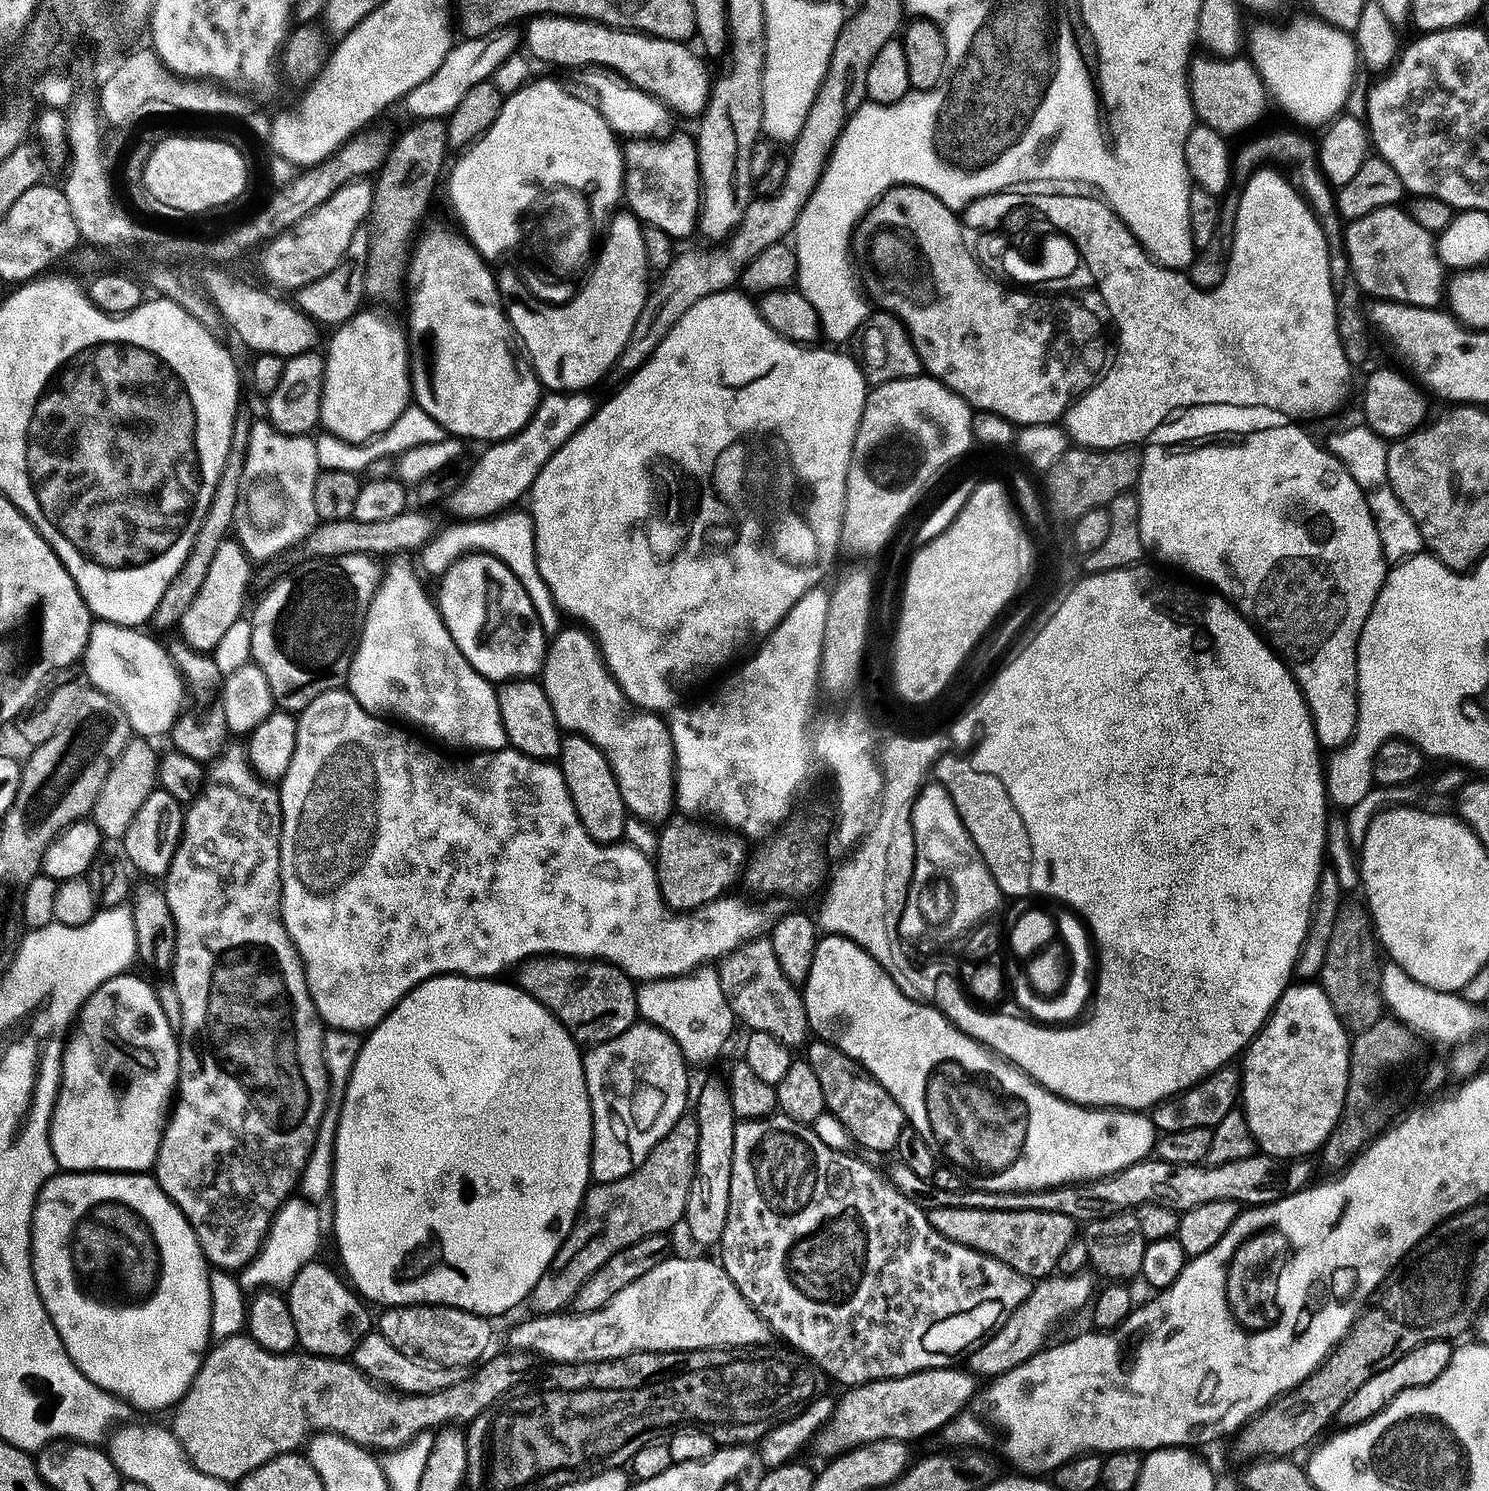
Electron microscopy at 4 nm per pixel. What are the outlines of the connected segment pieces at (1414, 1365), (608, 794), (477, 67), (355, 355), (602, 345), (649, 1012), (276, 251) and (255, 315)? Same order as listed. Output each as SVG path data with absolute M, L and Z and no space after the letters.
M1431 1340L1429 1344L1417 1344L1410 1354L1401 1356L1399 1360L1391 1361L1387 1366L1381 1367L1380 1371L1374 1374L1374 1378L1370 1378L1370 1382L1366 1382L1366 1386L1358 1390L1358 1394L1354 1394L1342 1406L1338 1415L1339 1423L1342 1422L1341 1425L1344 1426L1364 1424L1388 1408L1390 1402L1398 1394L1406 1390L1430 1386L1430 1382L1438 1382L1438 1378L1442 1378L1442 1374L1450 1366L1453 1351L1453 1345L1446 1340Z
M575 734L567 735L563 739L560 753L559 767L566 778L571 800L587 833L599 844L619 843L624 838L630 813L606 756L584 736Z
M510 27L489 39L465 39L462 44L457 43L446 58L446 62L442 62L438 74L434 74L434 78L426 78L426 82L422 82L418 90L411 92L402 102L402 108L405 108L413 116L411 119L416 122L444 120L452 116L454 110L458 110L458 105L462 103L462 98L466 98L466 94L470 94L474 86L489 83L509 56L515 55L520 50L522 34L517 30L515 27Z
M361 310L350 322L331 333L332 341L326 351L326 382L320 411L320 424L329 436L336 436L351 444L366 444L377 436L386 434L414 400L412 390L412 356L410 337L403 327L376 312Z
M617 215L606 233L608 241L605 244L603 241L599 249L598 259L595 261L588 284L568 303L559 306L549 306L544 302L507 305L508 321L512 323L519 343L545 389L553 393L587 393L611 368L613 371L619 365L620 355L630 342L640 321L640 315L644 313L650 300L650 295L648 296L650 273L646 262L644 230L645 225L641 224L635 216Z
M705 966L689 976L675 976L669 980L649 980L639 985L639 1019L661 1028L682 1050L689 1065L708 1064L720 1056L728 1044L732 1031L738 1028L738 1021L732 1012L726 994L722 994L722 982L715 967Z
M367 179L344 184L330 202L267 245L264 250L265 278L276 288L299 290L338 270L350 250L350 242L354 242L354 234L371 221L375 198L376 189Z
M204 266L200 272L203 291L208 300L215 305L223 317L223 323L236 331L236 336L252 351L252 354L265 356L274 354L291 358L307 352L317 351L321 347L321 329L295 303L279 300L250 284L243 284L220 266Z

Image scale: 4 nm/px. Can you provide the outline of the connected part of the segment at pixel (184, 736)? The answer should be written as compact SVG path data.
M183 640L169 643L168 651L185 680L191 701L194 700L194 706L182 714L170 733L170 740L174 742L173 749L200 763L213 763L224 752L231 735L223 699L226 677L218 668L215 657L192 649Z

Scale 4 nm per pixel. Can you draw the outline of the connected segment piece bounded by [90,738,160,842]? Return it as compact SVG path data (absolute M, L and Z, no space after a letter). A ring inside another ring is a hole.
M133 739L110 770L106 778L106 786L102 786L102 794L98 794L98 802L94 806L90 819L98 826L100 835L105 841L123 841L126 830L130 830L134 818L138 818L138 810L146 806L146 798L150 798L150 794L157 791L160 756L151 746L153 745L147 739Z

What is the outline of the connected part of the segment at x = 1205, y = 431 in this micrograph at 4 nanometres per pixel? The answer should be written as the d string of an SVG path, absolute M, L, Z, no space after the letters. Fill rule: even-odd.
M1195 403L1174 408L1168 412L1160 423L1148 432L1148 440L1156 440L1153 446L1175 449L1177 446L1188 446L1193 442L1211 441L1214 435L1244 435L1249 436L1262 430L1278 430L1304 426L1309 423L1303 414L1294 414L1280 408L1272 408L1265 404L1239 404L1239 403Z

